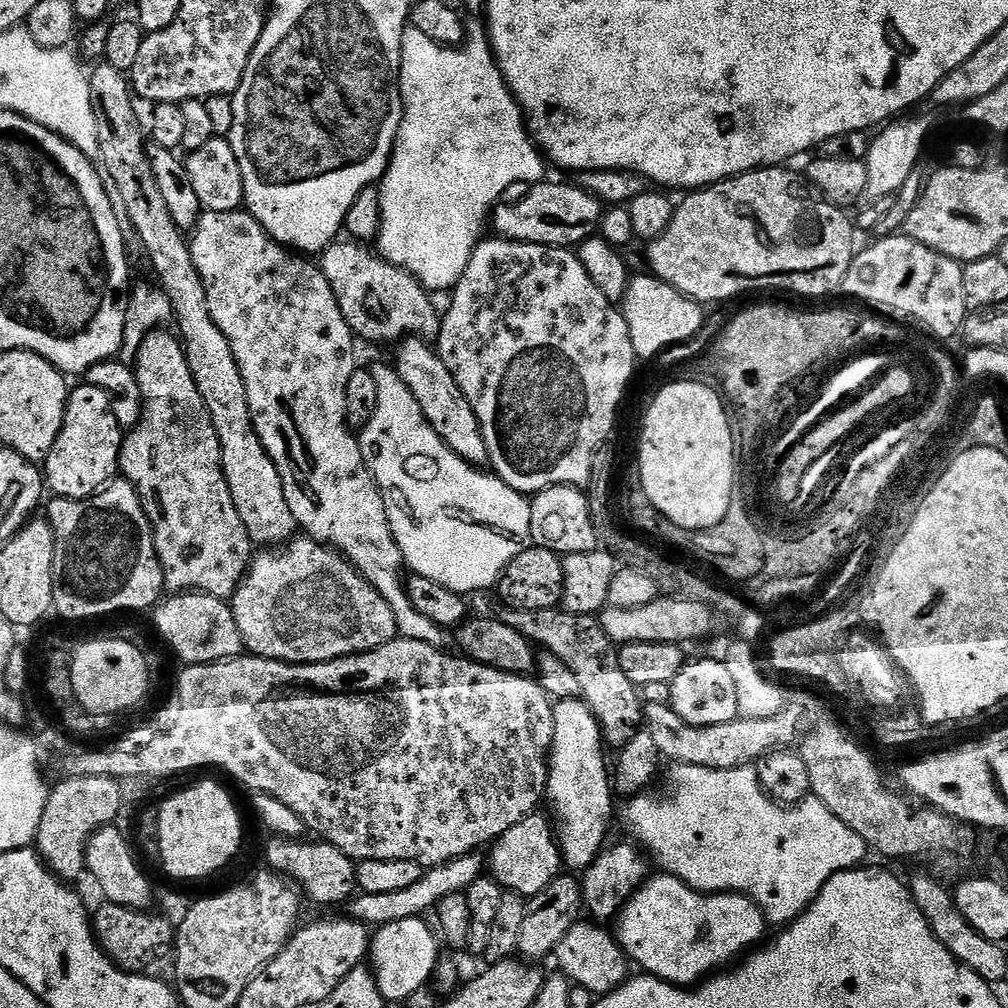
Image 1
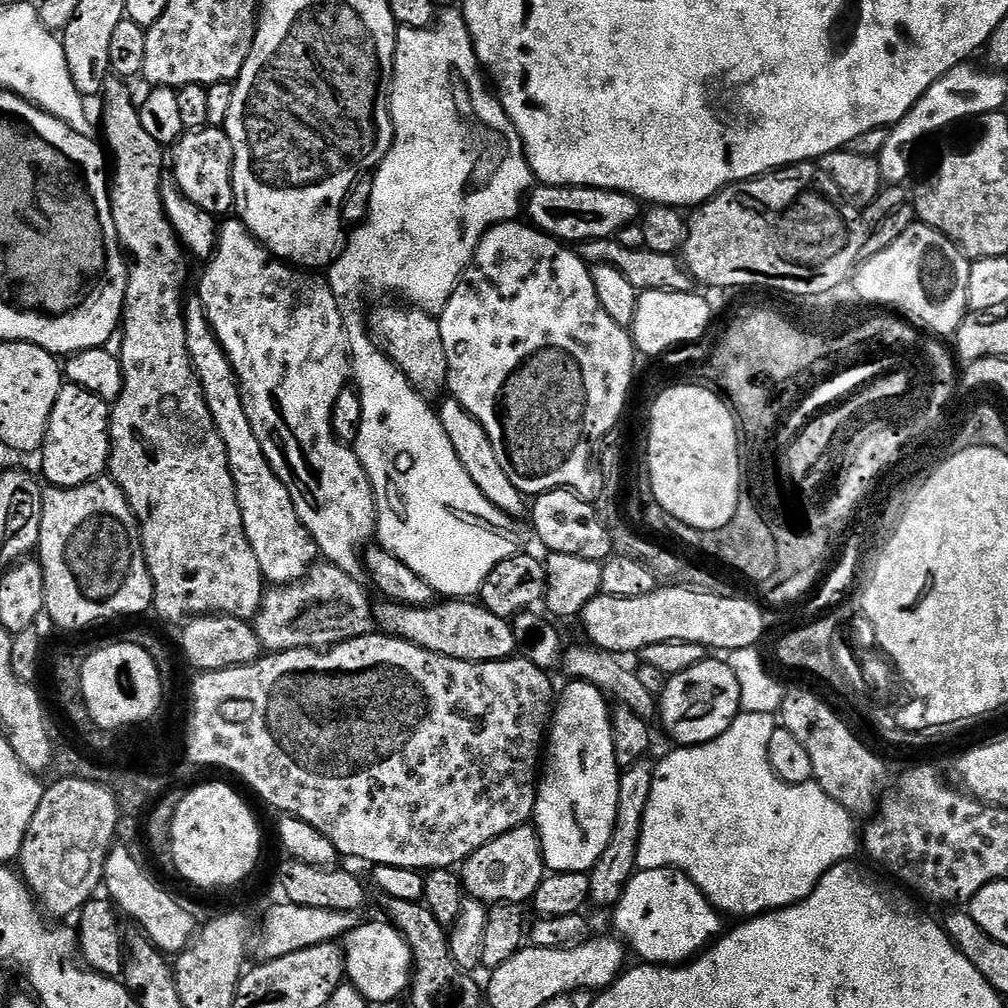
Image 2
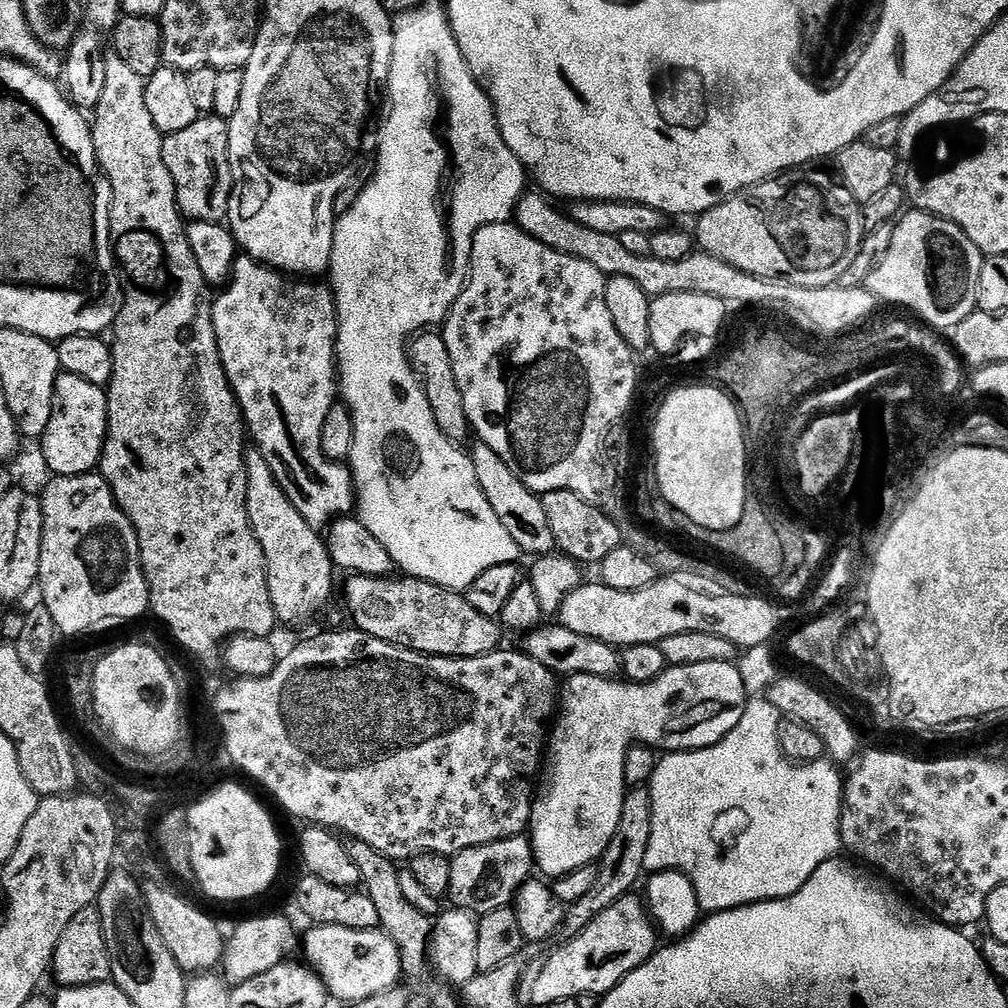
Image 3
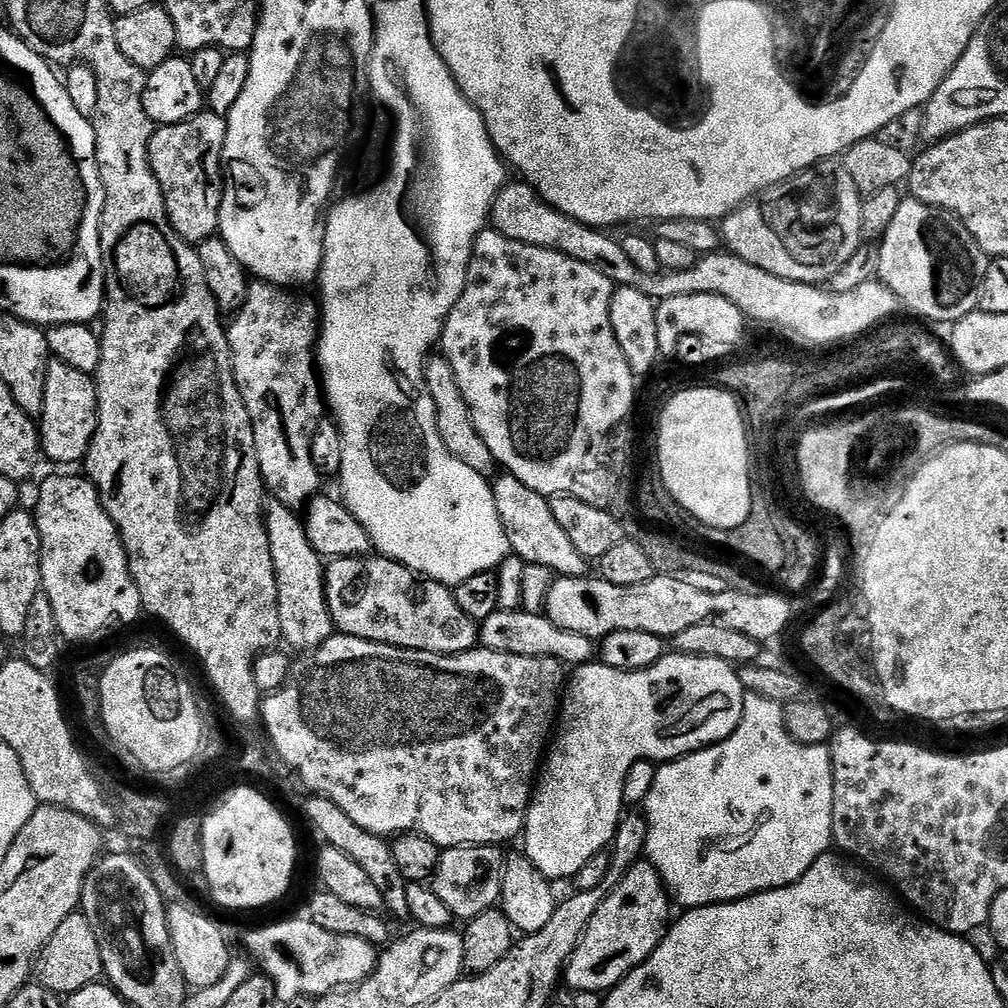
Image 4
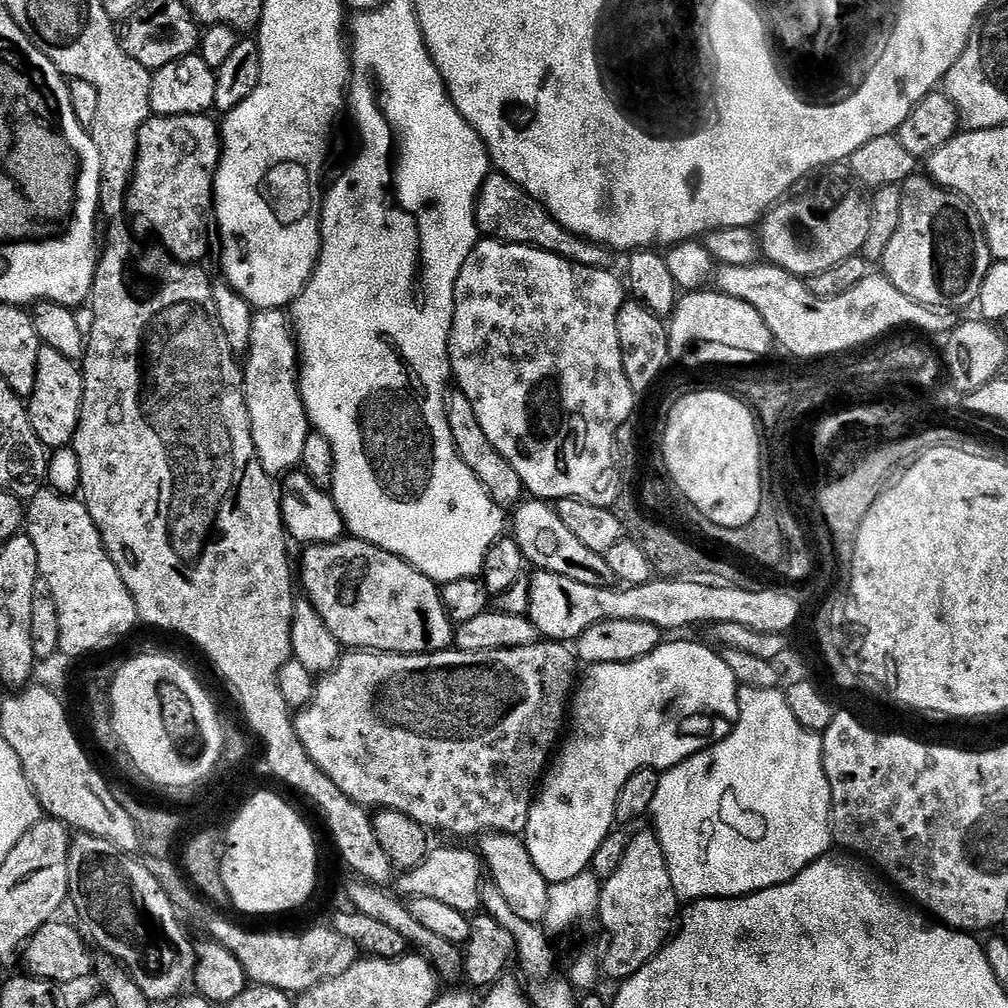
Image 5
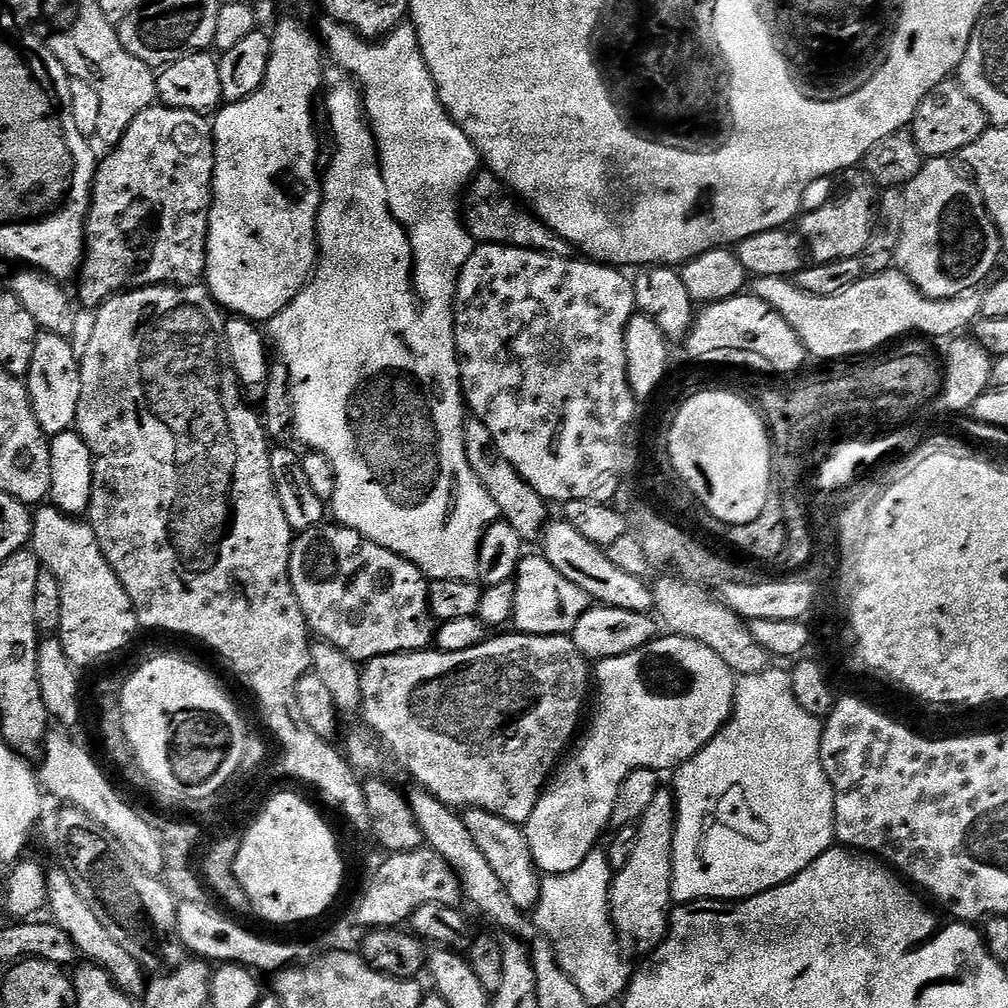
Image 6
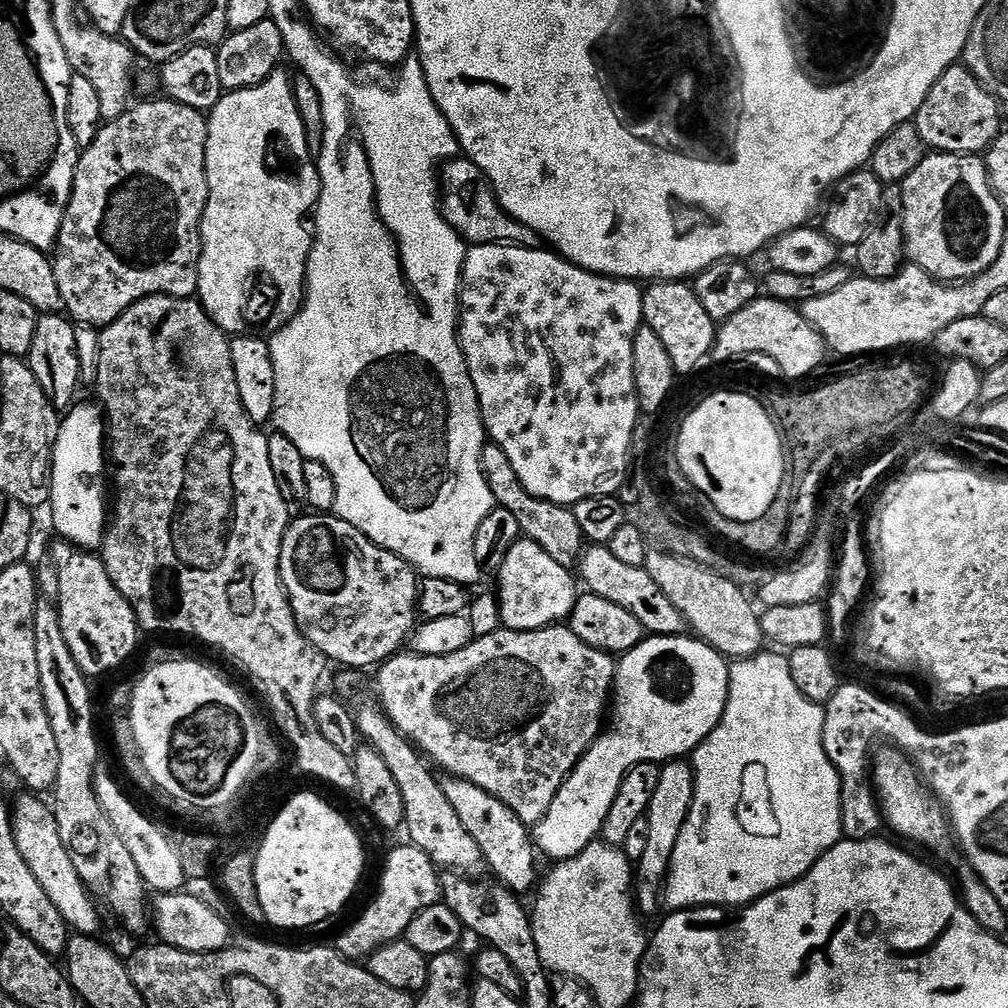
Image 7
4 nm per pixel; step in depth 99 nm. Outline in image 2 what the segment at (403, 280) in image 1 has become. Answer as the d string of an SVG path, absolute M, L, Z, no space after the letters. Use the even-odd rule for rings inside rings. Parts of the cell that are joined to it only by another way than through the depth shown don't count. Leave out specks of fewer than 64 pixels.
M400 306L404 308L376 308L367 317L368 331L375 344L388 355L389 360L398 366L398 370L407 378L421 397L439 397L448 386L448 363L446 362L446 346L442 346L442 330L440 321L431 312L424 312L420 308Z

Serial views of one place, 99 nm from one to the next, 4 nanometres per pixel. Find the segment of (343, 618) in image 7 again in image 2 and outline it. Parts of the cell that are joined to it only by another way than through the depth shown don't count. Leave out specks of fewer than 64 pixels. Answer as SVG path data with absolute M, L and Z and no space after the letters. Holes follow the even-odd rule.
M448 598L443 602L430 604L427 608L412 608L409 604L391 602L380 603L384 604L377 603L374 608L374 624L385 636L394 636L397 640L408 640L411 644L417 644L418 647L431 652L475 664L491 660L507 660L517 651L513 625L507 620L498 618L498 614L490 614L490 610L486 610L479 602L469 602L464 598Z

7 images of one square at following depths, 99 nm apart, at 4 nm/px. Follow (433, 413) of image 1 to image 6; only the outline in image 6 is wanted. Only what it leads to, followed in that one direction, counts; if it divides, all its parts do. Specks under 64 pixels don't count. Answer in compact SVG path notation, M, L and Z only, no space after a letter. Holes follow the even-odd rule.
M567 522L549 523L542 533L542 555L562 574L562 578L570 578L574 586L586 590L586 594L597 605L618 610L630 610L631 612L651 613L654 608L652 588L647 579L639 580L634 574L626 574L620 567L610 562L605 549L594 546L574 530Z

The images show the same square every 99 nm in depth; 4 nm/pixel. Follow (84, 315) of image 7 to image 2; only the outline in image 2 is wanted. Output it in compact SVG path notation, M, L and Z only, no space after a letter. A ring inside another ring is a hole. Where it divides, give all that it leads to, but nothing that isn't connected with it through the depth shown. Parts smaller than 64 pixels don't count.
M209 126L199 128L197 132L185 131L170 148L170 172L176 175L175 185L190 202L194 202L194 206L202 206L202 210L217 218L227 217L236 203L232 185L233 162L234 150L224 128Z

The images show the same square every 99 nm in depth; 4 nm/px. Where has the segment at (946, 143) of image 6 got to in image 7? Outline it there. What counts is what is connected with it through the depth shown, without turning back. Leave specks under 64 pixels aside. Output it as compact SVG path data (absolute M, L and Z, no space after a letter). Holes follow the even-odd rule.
M957 62L934 82L926 102L917 110L914 123L922 134L925 149L932 152L959 152L961 154L984 154L1002 131L1000 101L963 63Z

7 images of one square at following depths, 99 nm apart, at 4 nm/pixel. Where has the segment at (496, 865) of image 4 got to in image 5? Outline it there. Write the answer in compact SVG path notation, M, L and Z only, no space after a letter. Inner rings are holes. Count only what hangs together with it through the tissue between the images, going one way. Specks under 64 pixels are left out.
M433 847L422 863L408 872L400 872L394 884L395 891L408 900L434 898L453 910L462 910L469 914L481 911L485 887L484 862L473 849L471 852L468 848Z

